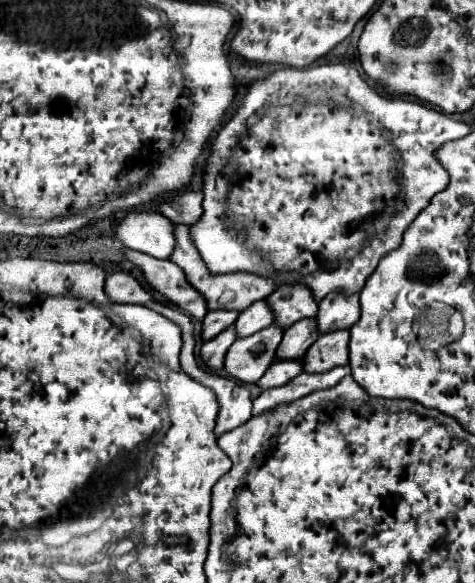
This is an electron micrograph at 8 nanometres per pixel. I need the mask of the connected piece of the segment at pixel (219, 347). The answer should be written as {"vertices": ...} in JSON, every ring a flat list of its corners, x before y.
{"vertices":[[229,326,227,330,223,330,219,336,215,336,213,340,205,342,201,346,201,358,205,360,205,364,209,368,213,368,215,372,221,372,223,370,223,358,225,358,225,352,229,350,229,346,237,340,237,332,233,326]]}

